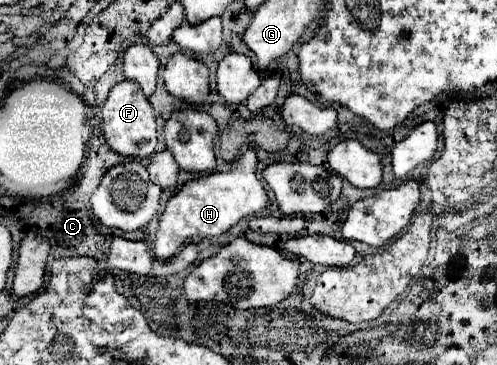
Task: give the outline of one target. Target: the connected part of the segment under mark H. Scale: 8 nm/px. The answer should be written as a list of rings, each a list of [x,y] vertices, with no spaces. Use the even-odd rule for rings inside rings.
[[[246,150],[242,154],[242,158],[234,162],[230,172],[208,174],[200,180],[186,182],[182,186],[182,190],[168,200],[168,204],[160,216],[160,224],[158,224],[158,232],[156,232],[156,240],[154,240],[156,258],[168,260],[180,250],[180,246],[186,240],[190,240],[194,236],[214,238],[214,236],[228,232],[238,220],[242,220],[246,216],[262,214],[264,208],[268,206],[268,196],[266,196],[262,182],[256,176],[256,164],[258,164],[256,152]]]

